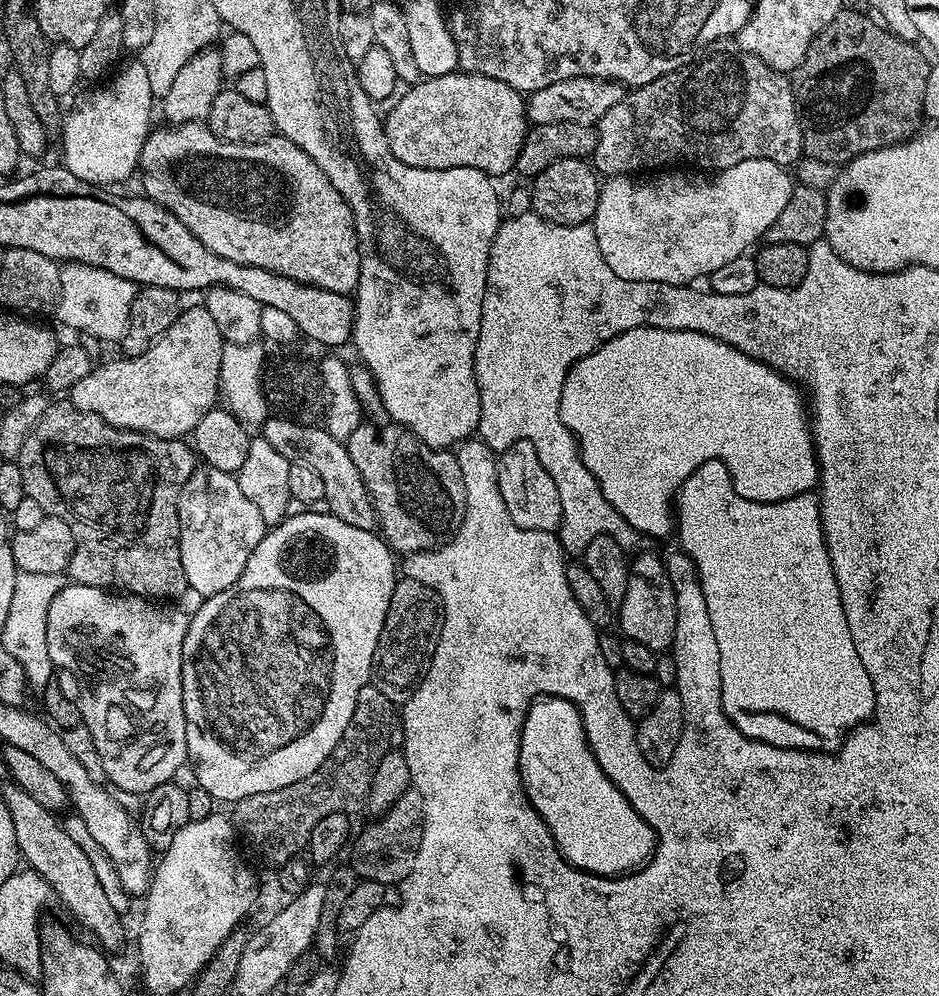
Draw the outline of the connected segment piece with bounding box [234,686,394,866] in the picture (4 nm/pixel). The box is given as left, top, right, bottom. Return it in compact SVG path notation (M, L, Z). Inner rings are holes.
M374 686L362 689L358 694L358 702L354 706L354 714L346 730L342 730L342 738L338 738L338 746L330 750L330 758L326 758L326 762L322 762L322 766L318 766L314 774L306 774L302 782L282 786L282 790L270 790L266 794L250 794L250 798L235 801L235 827L243 839L245 836L252 843L253 850L262 859L269 860L273 866L279 866L290 859L299 857L308 847L308 839L314 826L318 826L318 822L322 822L326 814L335 812L352 814L355 813L354 810L359 804L361 807L367 801L374 772L383 756L394 744L392 742L392 711L394 711L394 705L390 698L386 698L386 694L382 694Z

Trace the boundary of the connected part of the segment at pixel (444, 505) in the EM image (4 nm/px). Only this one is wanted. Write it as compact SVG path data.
M369 422L358 425L346 441L350 462L358 466L362 482L372 493L372 504L376 507L379 531L393 553L429 552L431 548L448 543L460 528L466 502L462 470L458 470L455 451L427 448L407 428L402 428L395 422L388 422L385 425L385 428L379 428L378 425Z

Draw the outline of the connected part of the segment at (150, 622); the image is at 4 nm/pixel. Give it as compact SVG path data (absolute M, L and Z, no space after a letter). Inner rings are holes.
M68 582L61 587L60 592L50 602L48 621L46 622L46 646L50 650L50 658L57 669L72 668L77 664L84 680L88 683L88 693L84 700L79 701L80 718L88 727L90 734L94 734L94 746L98 750L98 758L102 758L102 770L104 779L113 789L120 792L135 792L147 794L153 792L158 786L169 783L172 776L180 767L185 767L188 760L188 747L186 746L186 714L182 702L182 646L186 642L186 630L188 629L189 613L183 612L180 606L165 606L160 602L153 602L142 596L121 594L116 590L95 588L75 582Z

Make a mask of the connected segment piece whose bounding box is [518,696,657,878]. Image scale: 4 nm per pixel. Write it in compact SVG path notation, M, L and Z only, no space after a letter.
M558 696L540 698L528 709L518 741L518 776L524 779L531 807L544 820L561 857L573 868L593 876L618 877L639 869L656 851L656 831L630 806L622 790L594 758L580 712Z

